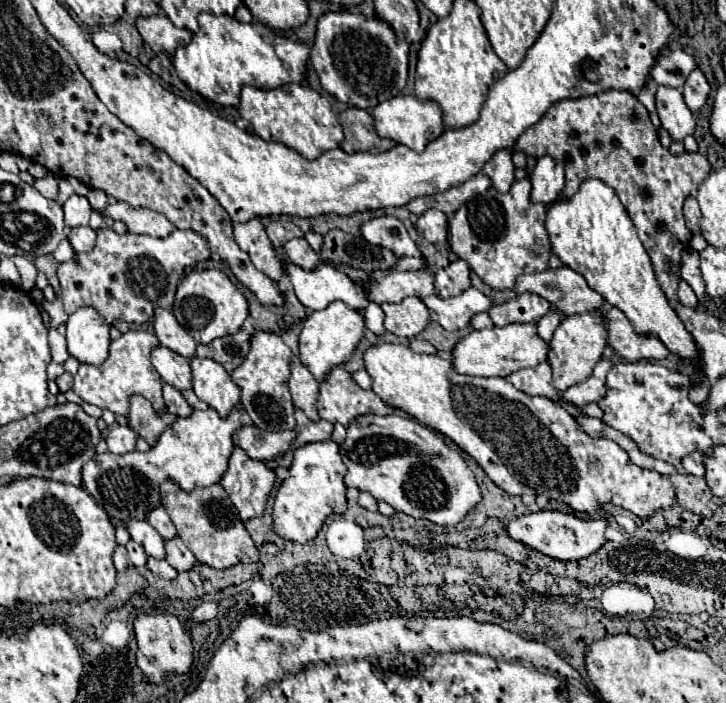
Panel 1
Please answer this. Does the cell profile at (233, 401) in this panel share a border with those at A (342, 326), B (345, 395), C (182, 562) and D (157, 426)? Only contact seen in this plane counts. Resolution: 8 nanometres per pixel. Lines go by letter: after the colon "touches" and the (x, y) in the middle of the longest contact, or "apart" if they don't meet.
A: apart
B: apart
C: apart
D: apart

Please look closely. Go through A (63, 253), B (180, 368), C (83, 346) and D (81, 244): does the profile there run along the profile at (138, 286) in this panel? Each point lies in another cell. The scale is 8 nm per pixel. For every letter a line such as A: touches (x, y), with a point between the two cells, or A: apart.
A: touches (68, 259)
B: apart
C: touches (95, 311)
D: touches (91, 248)

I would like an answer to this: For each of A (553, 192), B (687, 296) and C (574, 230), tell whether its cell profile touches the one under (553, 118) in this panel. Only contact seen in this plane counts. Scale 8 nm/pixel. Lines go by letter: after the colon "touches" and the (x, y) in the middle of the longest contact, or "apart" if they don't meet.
A: touches (562, 166)
B: touches (677, 290)
C: touches (633, 225)

